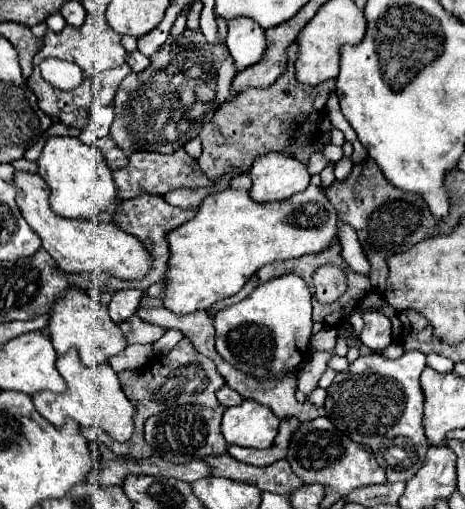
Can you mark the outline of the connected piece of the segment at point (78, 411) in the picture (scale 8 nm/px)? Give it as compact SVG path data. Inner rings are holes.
M68 352L68 356L60 356L56 366L58 366L60 376L66 380L68 390L66 394L40 392L40 396L32 398L36 410L56 428L62 428L66 424L66 418L72 418L80 426L98 426L106 430L116 442L128 442L130 436L134 434L134 412L136 410L130 404L130 400L126 400L116 372L104 364L96 368L88 368L80 364L80 358L76 356L76 352Z

